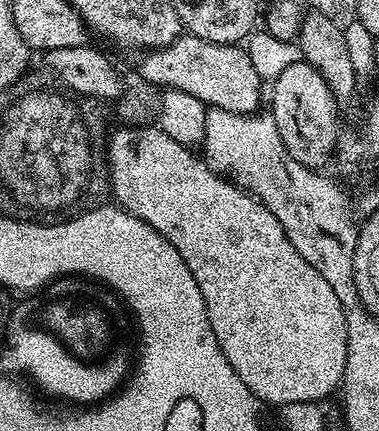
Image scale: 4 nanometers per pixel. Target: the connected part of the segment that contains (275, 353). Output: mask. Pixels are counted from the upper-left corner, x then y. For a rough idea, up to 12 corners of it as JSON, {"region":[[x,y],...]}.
{"region":[[157,126],[116,203],[266,405],[342,387],[347,322],[279,218]]}

